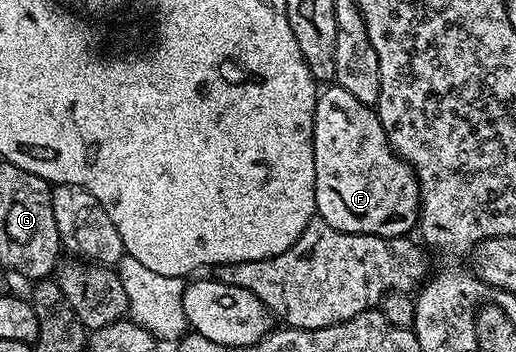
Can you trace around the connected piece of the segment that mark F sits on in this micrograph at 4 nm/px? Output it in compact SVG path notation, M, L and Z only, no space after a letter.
M337 84L327 85L316 100L312 148L316 170L316 214L321 221L340 232L375 234L391 240L409 235L417 227L420 213L418 178L412 167L395 154L374 106L360 104L352 92L344 92Z

